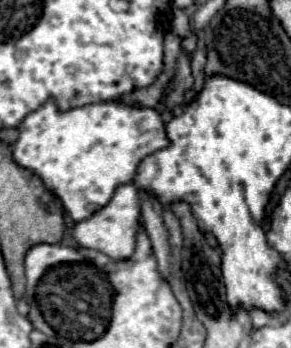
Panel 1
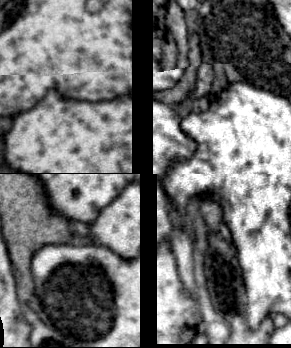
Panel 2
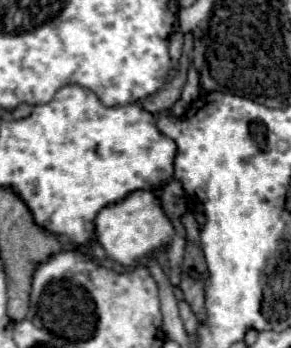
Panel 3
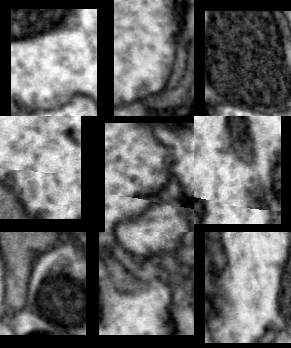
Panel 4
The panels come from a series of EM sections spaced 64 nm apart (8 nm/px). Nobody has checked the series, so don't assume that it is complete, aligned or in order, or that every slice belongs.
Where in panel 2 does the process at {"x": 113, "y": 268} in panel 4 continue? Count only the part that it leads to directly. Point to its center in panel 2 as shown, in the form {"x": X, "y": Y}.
{"x": 76, "y": 151}

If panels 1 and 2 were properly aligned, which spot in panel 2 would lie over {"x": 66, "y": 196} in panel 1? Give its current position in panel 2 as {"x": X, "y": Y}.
{"x": 72, "y": 194}

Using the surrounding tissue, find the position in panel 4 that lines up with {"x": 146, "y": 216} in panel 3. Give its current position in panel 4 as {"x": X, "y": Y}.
{"x": 164, "y": 224}

